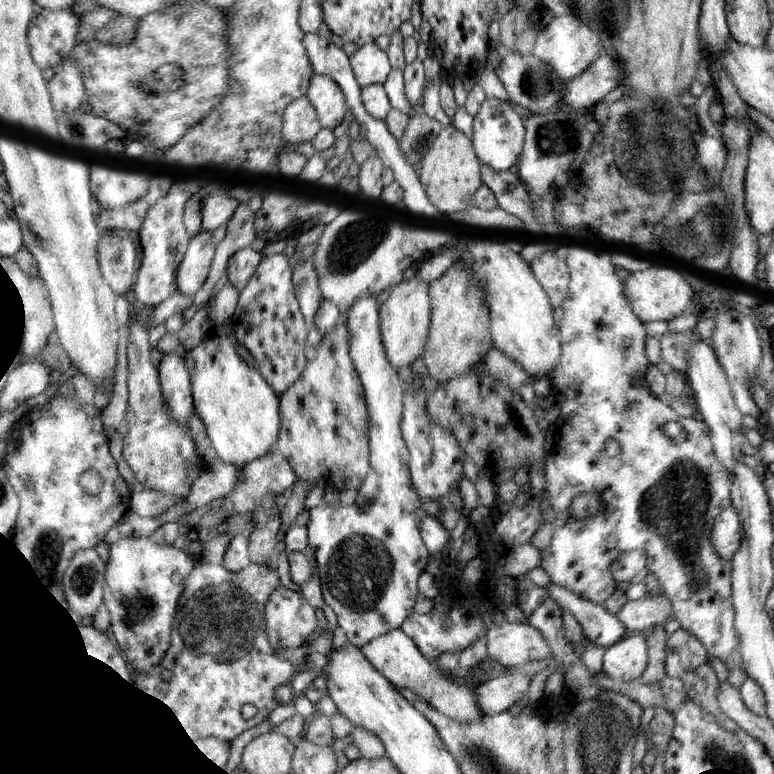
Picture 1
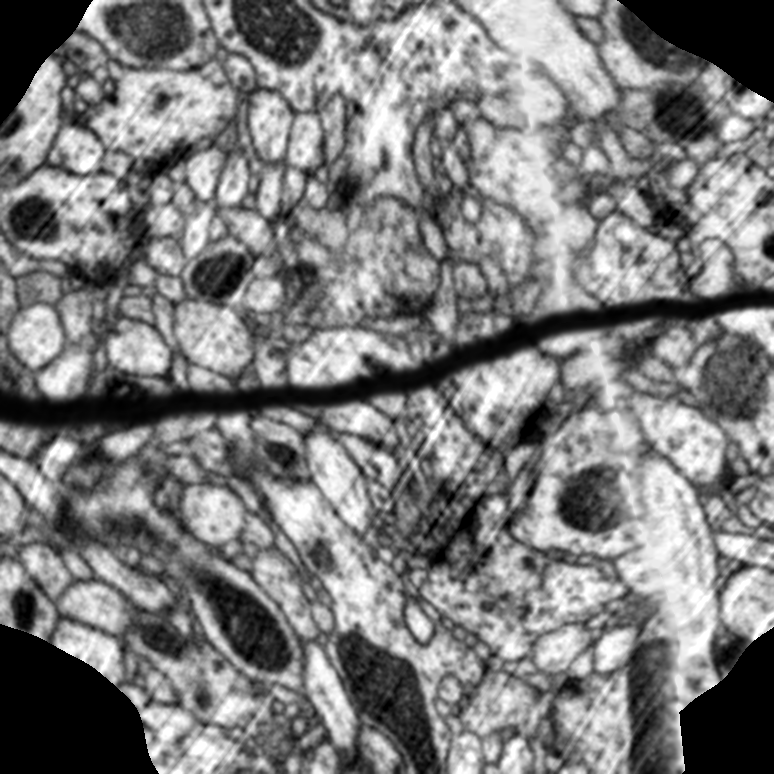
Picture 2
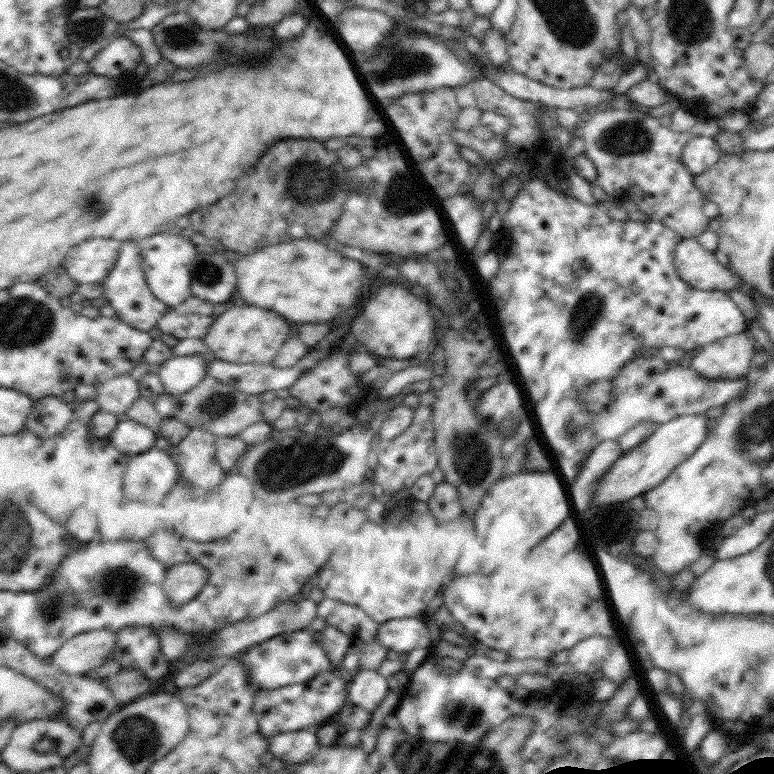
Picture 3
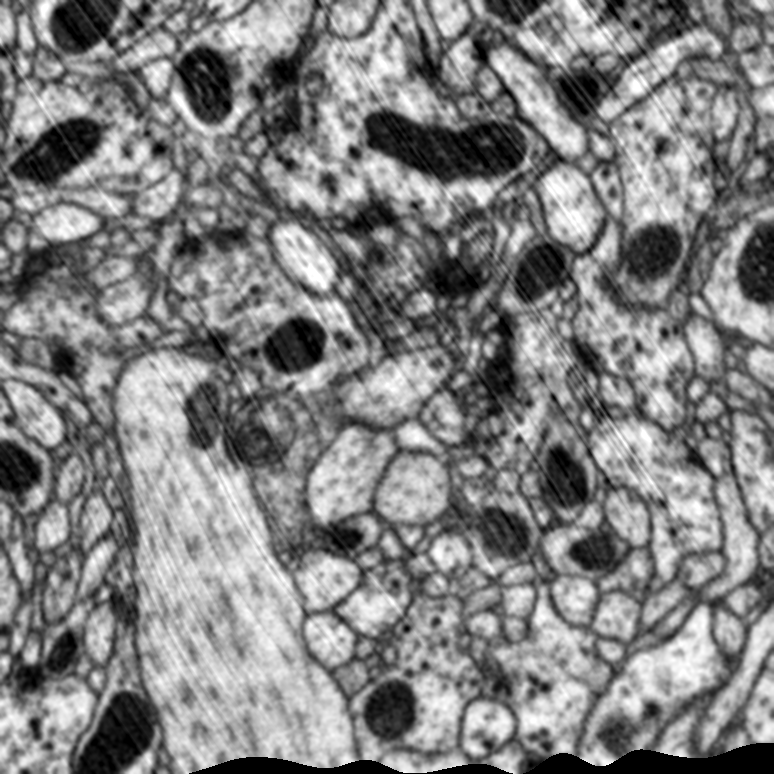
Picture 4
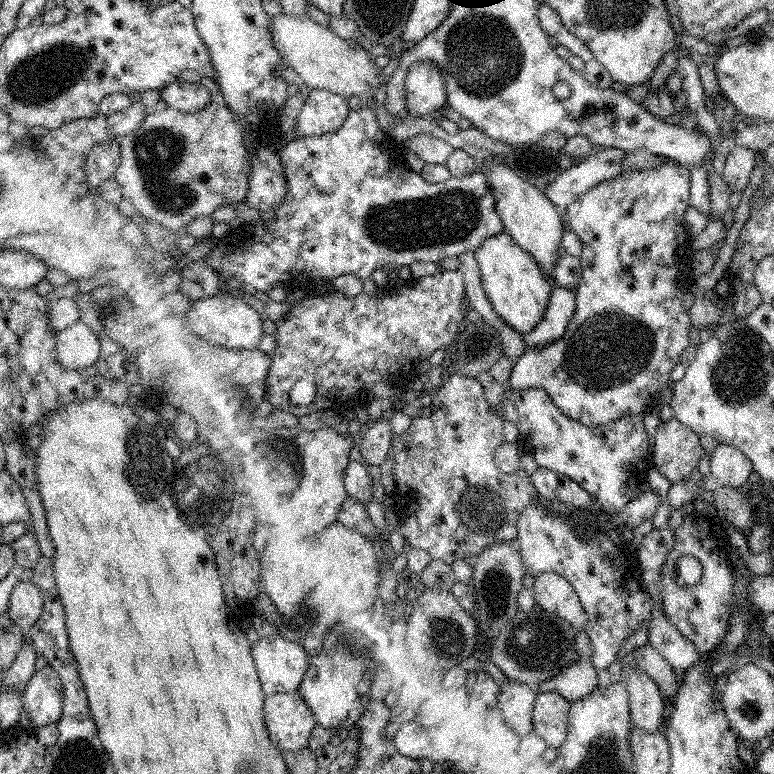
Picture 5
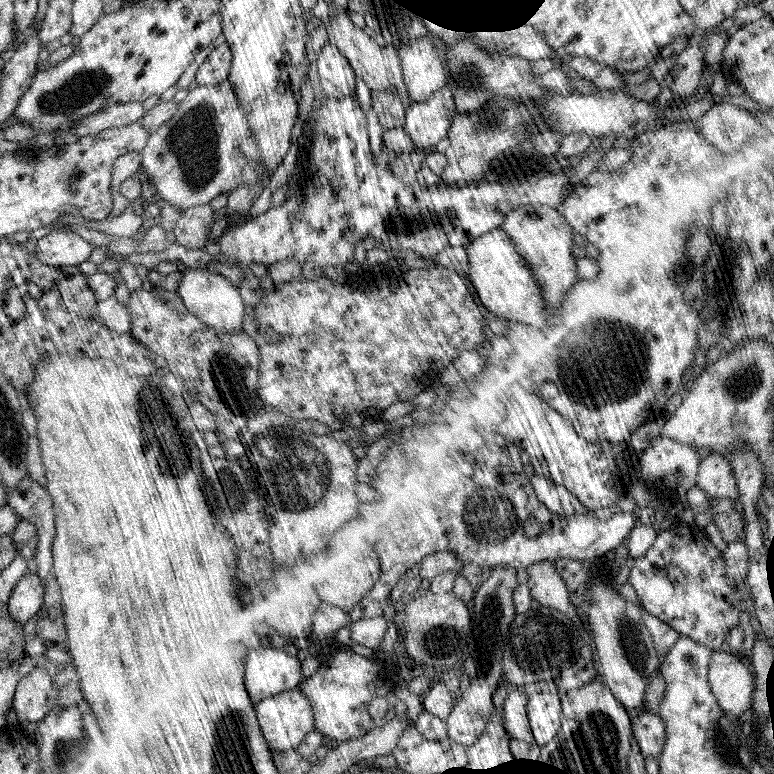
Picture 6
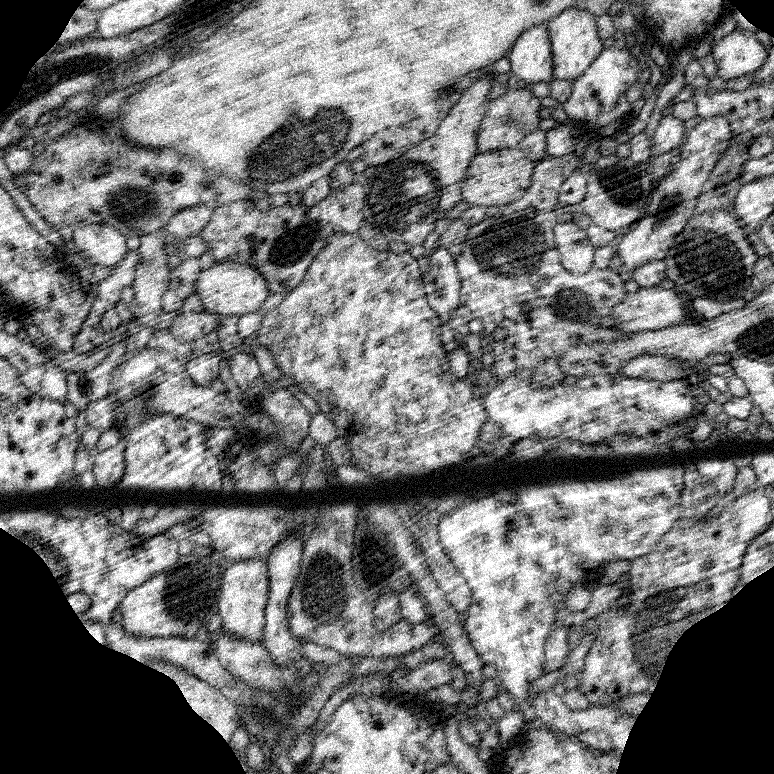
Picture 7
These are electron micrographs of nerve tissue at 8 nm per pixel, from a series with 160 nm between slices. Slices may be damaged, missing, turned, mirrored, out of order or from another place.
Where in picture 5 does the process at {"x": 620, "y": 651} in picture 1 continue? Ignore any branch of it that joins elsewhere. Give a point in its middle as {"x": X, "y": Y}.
{"x": 189, "y": 97}

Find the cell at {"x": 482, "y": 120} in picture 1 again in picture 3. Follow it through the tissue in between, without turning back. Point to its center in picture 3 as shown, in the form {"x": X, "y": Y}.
{"x": 166, "y": 254}

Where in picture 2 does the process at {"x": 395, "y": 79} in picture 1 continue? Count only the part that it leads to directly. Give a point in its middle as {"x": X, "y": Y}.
{"x": 196, "y": 225}

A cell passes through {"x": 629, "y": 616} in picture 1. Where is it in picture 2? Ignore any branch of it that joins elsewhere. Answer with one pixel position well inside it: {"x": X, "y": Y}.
{"x": 465, "y": 760}

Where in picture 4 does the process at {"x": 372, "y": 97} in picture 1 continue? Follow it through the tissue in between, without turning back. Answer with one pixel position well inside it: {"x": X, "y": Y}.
{"x": 573, "y": 598}

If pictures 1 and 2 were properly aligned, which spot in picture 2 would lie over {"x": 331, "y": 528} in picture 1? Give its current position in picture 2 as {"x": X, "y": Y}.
{"x": 586, "y": 452}

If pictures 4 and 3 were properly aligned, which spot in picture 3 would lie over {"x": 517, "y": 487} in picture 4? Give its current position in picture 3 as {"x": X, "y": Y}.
{"x": 255, "y": 420}

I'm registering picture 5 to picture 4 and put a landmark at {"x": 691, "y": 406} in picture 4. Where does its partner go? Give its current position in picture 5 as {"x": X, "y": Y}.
{"x": 641, "y": 491}

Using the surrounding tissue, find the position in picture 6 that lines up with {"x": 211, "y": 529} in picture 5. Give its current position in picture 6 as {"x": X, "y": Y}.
{"x": 233, "y": 526}

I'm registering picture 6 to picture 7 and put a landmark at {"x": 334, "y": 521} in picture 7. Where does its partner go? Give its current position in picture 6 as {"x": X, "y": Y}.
{"x": 463, "y": 164}

